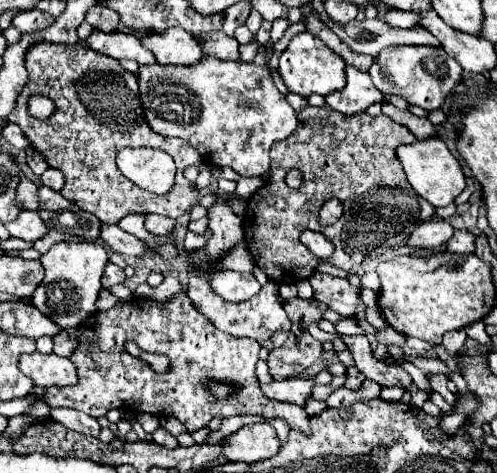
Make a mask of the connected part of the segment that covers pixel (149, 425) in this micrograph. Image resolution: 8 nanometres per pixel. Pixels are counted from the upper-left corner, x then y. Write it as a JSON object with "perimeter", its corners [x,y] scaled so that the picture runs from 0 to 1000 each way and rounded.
{"perimeter":[[[282,873],[274,886],[290,911],[300,918],[306,918],[322,901],[320,882],[302,873]]]}

